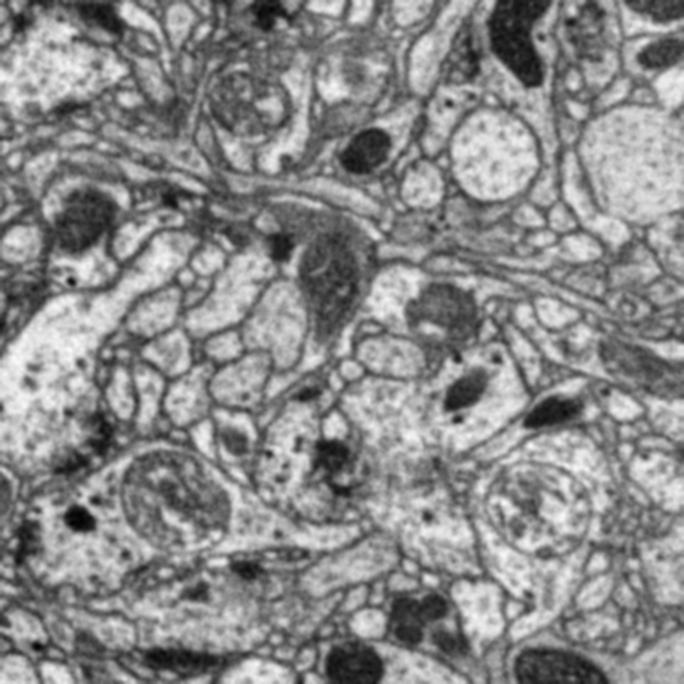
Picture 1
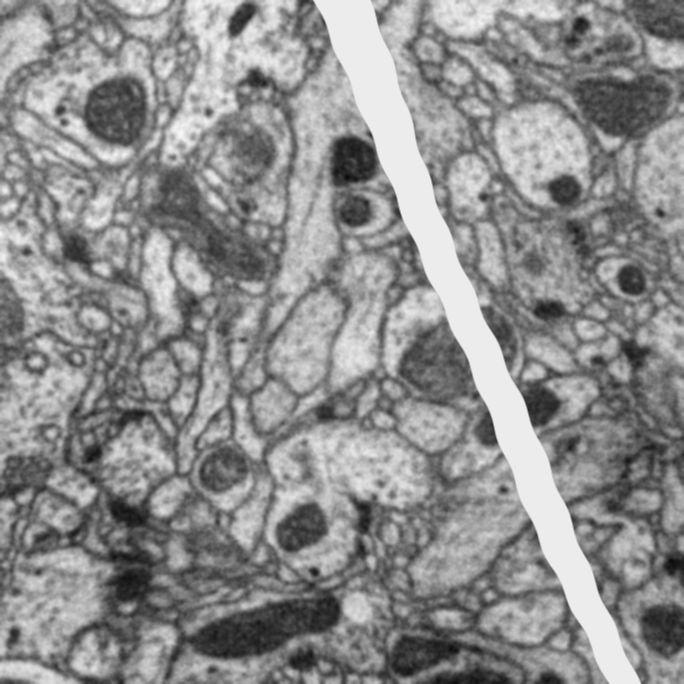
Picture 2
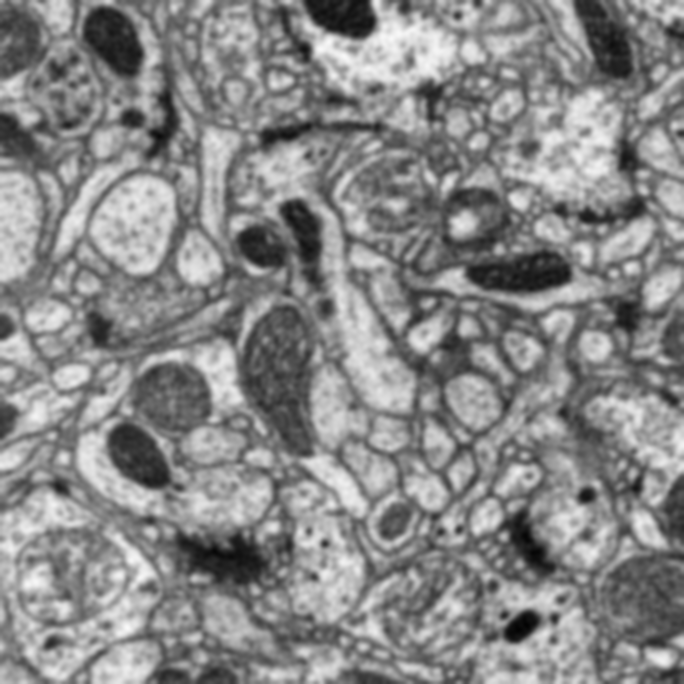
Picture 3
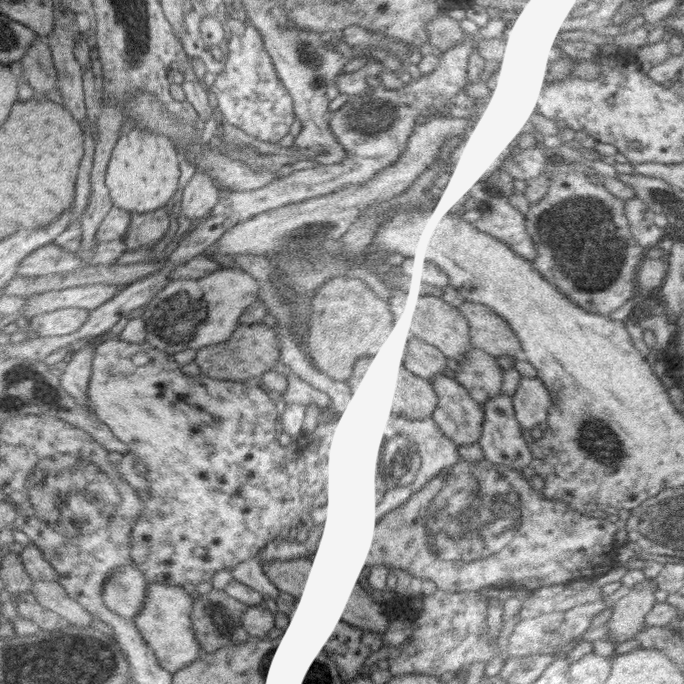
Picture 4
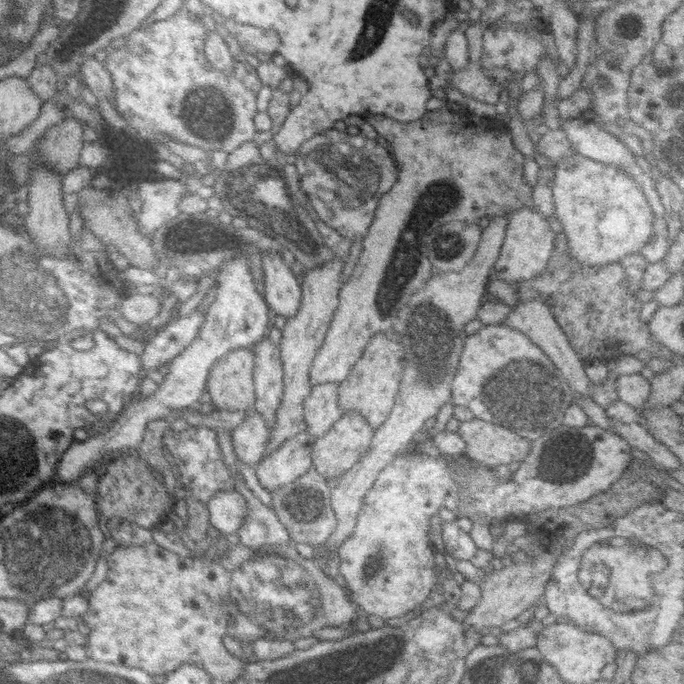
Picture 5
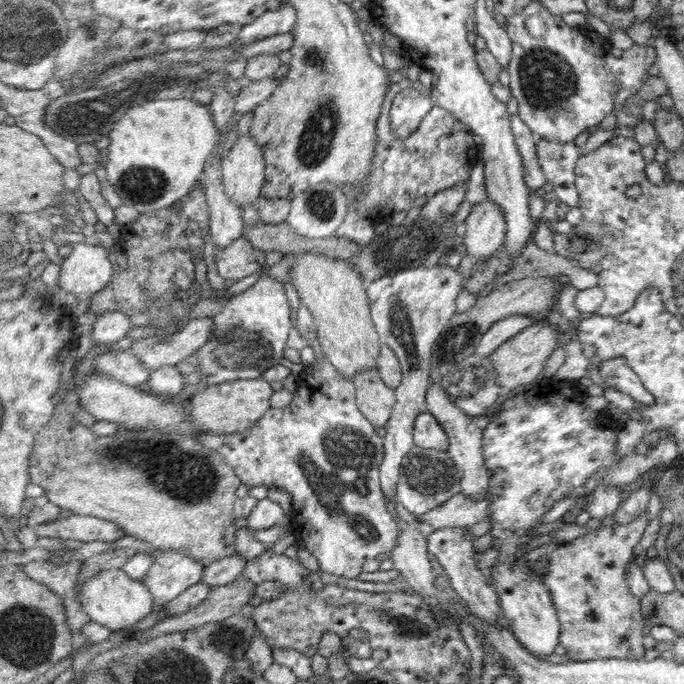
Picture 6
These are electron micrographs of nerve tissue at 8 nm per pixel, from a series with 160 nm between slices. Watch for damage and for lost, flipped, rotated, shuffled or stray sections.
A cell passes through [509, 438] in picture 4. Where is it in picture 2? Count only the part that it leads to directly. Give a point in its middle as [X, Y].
[180, 405]

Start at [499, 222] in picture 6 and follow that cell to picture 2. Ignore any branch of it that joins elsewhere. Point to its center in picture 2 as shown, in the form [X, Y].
[190, 274]

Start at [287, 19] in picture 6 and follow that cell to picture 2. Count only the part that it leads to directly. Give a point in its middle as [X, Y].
[485, 66]

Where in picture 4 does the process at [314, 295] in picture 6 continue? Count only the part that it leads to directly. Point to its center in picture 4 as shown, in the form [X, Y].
[349, 322]

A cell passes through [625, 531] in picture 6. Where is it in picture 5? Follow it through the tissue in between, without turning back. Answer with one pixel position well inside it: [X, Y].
[159, 607]

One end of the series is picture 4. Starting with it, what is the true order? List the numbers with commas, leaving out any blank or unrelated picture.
4, 1, 3, 5, 2, 6

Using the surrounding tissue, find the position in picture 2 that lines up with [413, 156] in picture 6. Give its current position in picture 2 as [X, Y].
[261, 173]

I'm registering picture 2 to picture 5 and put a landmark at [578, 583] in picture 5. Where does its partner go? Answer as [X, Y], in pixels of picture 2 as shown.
[507, 563]

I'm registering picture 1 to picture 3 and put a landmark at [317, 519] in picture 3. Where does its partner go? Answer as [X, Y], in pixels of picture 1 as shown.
[302, 425]

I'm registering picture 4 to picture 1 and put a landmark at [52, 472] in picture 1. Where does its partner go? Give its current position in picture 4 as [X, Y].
[596, 497]

